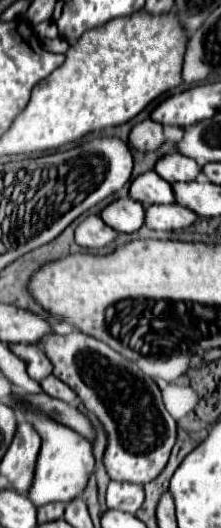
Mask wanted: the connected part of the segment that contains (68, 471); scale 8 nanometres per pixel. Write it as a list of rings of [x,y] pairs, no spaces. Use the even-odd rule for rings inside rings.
[[[26,410],[24,412],[26,420],[38,430],[38,434],[42,436],[42,448],[38,454],[38,462],[36,462],[36,472],[34,472],[34,480],[32,486],[28,490],[28,498],[34,506],[46,506],[52,500],[56,502],[70,502],[72,498],[80,496],[90,472],[94,470],[94,456],[92,456],[92,444],[76,434],[70,428],[64,428],[62,424],[46,418],[44,414],[36,414],[34,410]]]

